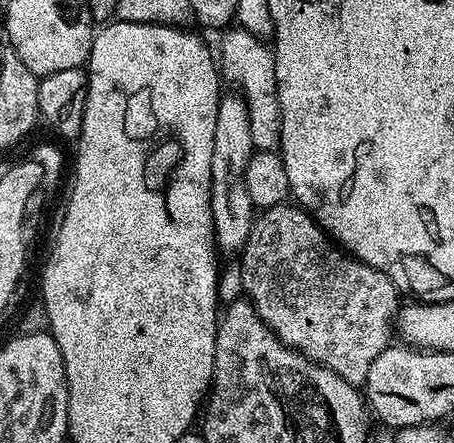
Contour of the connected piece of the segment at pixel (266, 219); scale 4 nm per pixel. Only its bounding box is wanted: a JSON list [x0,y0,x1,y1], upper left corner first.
[240,201,402,385]

